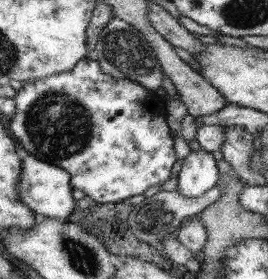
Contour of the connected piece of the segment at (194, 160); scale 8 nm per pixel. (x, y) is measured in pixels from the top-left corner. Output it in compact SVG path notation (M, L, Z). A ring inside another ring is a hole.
M191 150L178 172L178 192L187 198L200 197L217 186L219 176L219 163L211 152Z

